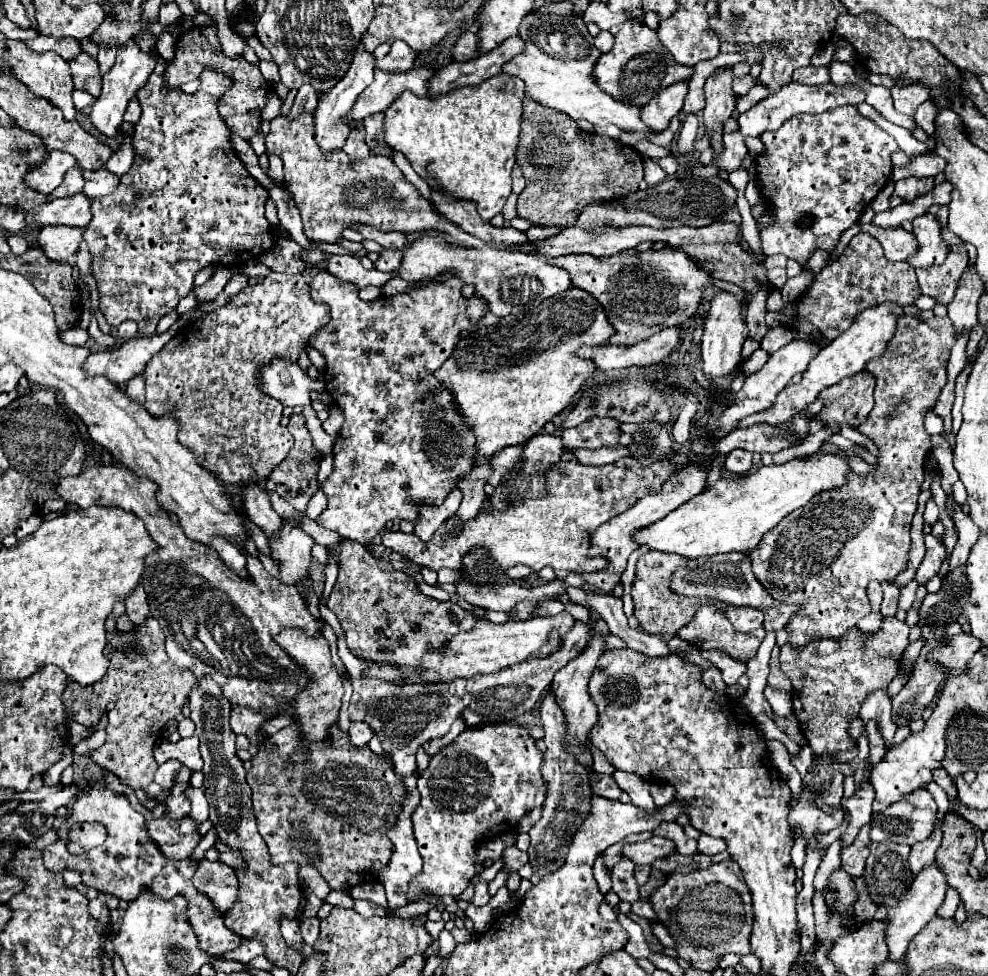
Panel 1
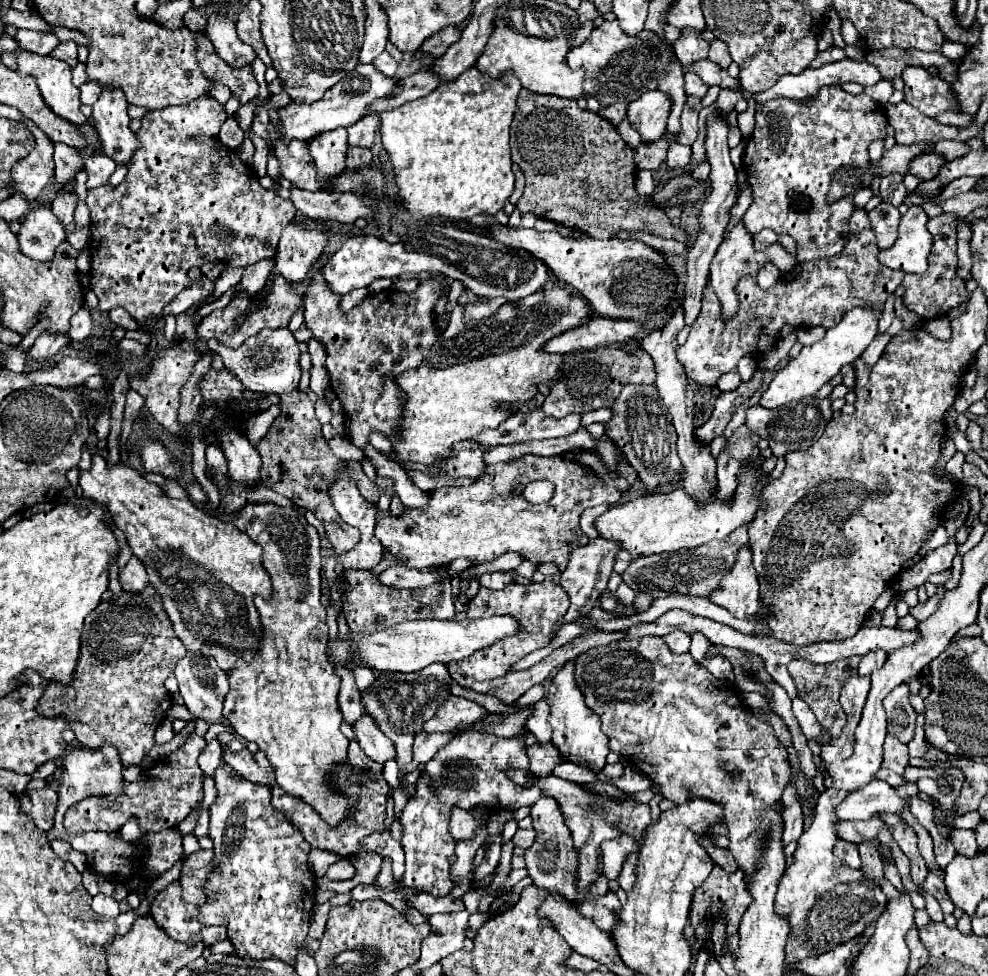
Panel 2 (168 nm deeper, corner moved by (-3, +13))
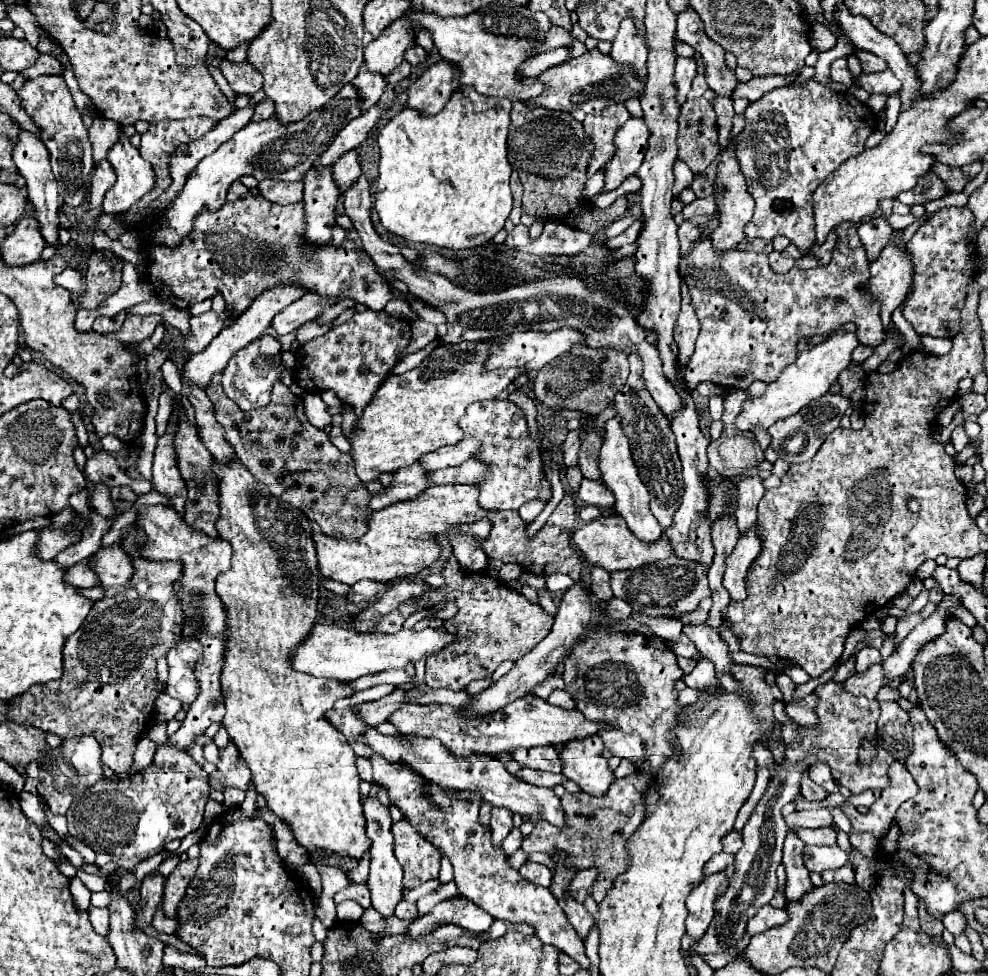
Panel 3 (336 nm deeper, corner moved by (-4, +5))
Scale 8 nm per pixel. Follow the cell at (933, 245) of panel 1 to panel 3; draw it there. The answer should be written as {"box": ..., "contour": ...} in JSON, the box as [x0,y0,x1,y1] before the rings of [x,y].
{"box":[864,232,912,330],"contour":[[[898,232],[896,242],[888,244],[880,258],[870,264],[870,280],[864,284],[864,292],[872,300],[880,300],[882,330],[890,326],[892,310],[904,302],[912,284],[912,260],[908,260],[906,250],[896,246],[900,240],[902,232]]]}

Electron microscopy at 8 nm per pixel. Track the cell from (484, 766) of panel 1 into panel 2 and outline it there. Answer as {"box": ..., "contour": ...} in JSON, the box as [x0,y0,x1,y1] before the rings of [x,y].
{"box":[401,728,541,896],"contour":[[[467,728],[461,734],[457,734],[447,746],[443,746],[427,764],[425,770],[421,772],[417,780],[417,792],[415,796],[407,802],[407,808],[403,810],[403,840],[401,846],[405,850],[405,874],[401,878],[401,884],[405,888],[417,890],[417,892],[427,892],[433,896],[447,896],[453,888],[451,880],[451,862],[449,856],[455,854],[455,844],[457,840],[449,832],[449,818],[453,808],[463,808],[463,810],[477,810],[485,808],[489,812],[495,810],[517,810],[521,806],[533,806],[535,800],[539,800],[541,790],[537,786],[519,786],[515,784],[509,776],[507,770],[527,770],[529,772],[529,756],[527,756],[527,746],[525,746],[525,730],[519,736],[513,738],[501,738],[489,732],[483,732],[483,728]]]}

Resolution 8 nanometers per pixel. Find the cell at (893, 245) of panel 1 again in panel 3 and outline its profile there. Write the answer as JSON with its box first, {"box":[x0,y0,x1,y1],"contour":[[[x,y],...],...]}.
{"box":[858,218,892,262],"contour":[[[870,218],[858,226],[858,236],[870,262],[874,262],[884,250],[884,246],[890,242],[890,234],[892,228],[884,218]]]}

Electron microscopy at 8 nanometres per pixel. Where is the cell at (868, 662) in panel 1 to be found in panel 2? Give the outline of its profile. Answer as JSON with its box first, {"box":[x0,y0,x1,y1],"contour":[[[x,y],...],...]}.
{"box":[787,656,861,738],"contour":[[[851,656],[847,660],[839,660],[835,664],[805,664],[803,660],[793,660],[787,670],[793,676],[793,682],[797,686],[797,694],[809,704],[811,712],[815,714],[817,722],[833,736],[837,738],[845,726],[845,712],[839,704],[839,692],[843,688],[843,682],[857,674],[857,666],[861,662],[861,656]]]}

